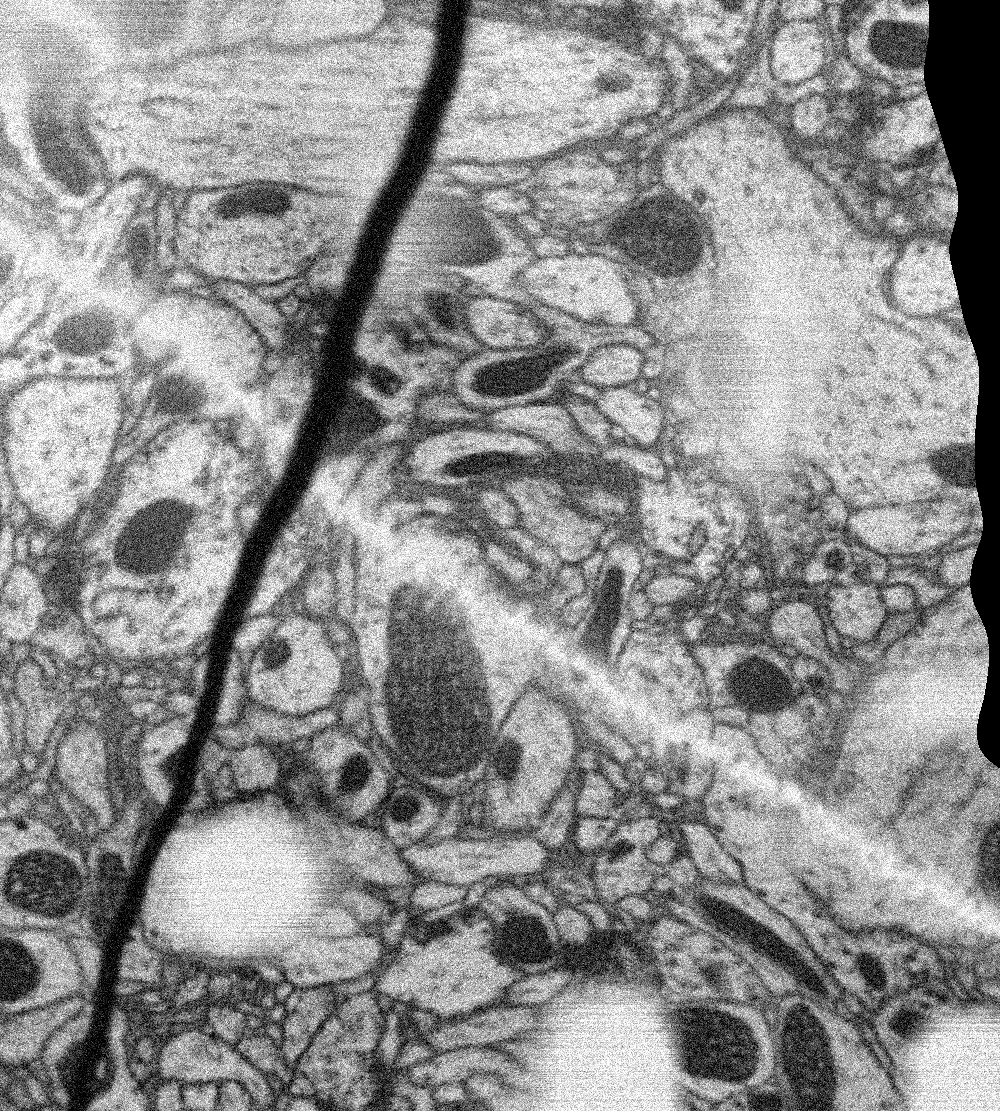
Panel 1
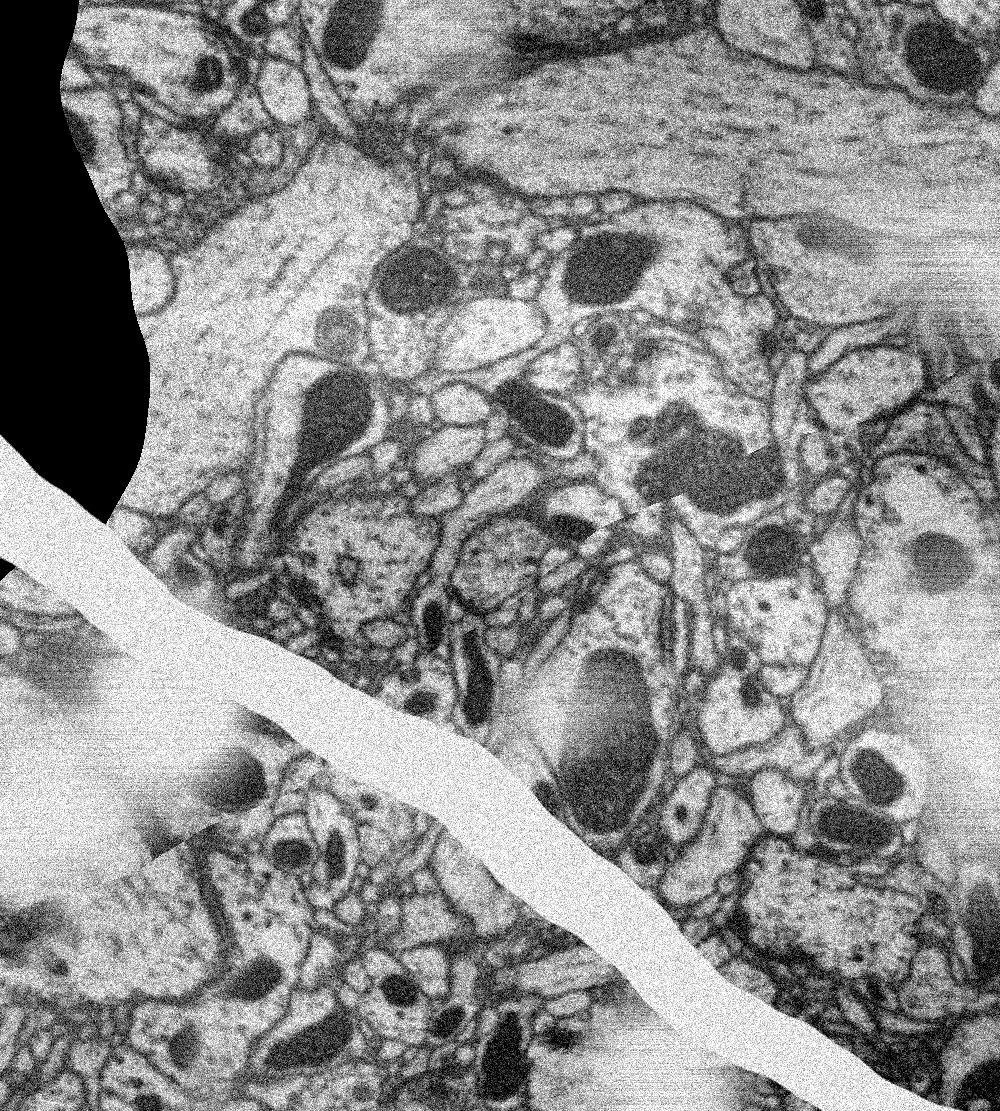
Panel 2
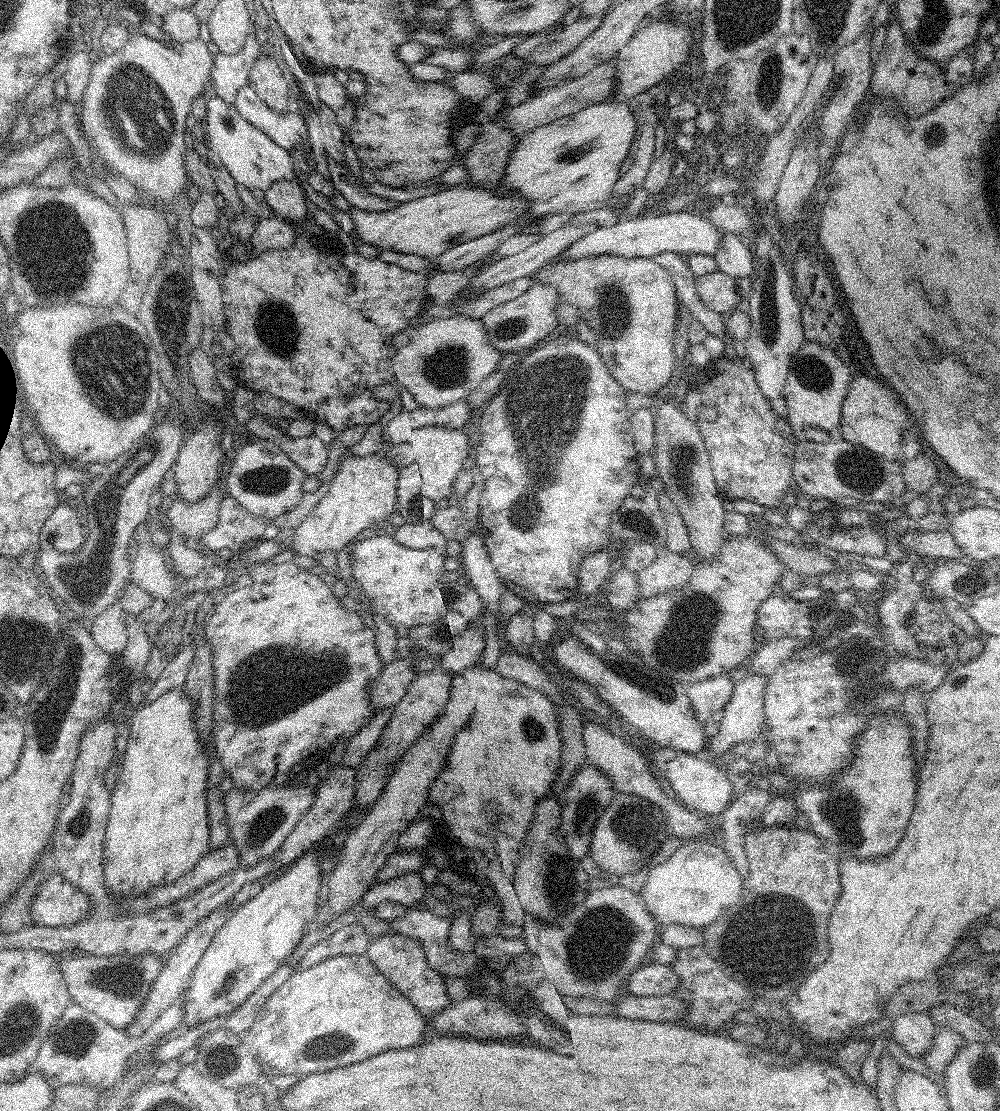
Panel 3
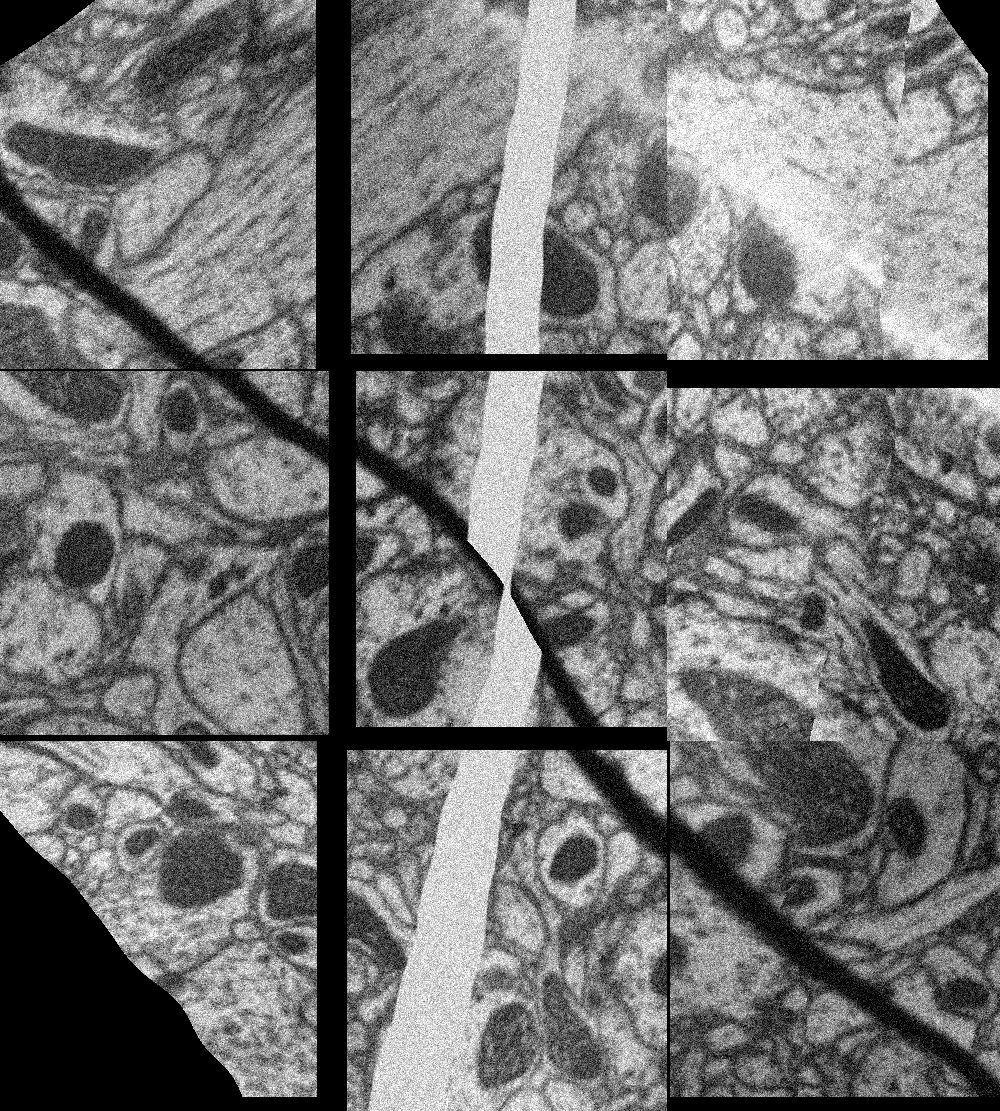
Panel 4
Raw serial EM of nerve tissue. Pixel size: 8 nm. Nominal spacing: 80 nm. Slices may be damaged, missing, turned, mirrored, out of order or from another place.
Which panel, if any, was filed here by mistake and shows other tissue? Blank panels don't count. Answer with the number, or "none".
none

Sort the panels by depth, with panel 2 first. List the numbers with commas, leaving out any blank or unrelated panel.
2, 1, 4, 3

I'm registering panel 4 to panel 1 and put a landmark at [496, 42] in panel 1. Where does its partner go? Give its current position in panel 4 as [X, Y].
[457, 25]

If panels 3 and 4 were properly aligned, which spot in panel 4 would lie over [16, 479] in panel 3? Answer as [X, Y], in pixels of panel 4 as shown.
[284, 1000]

